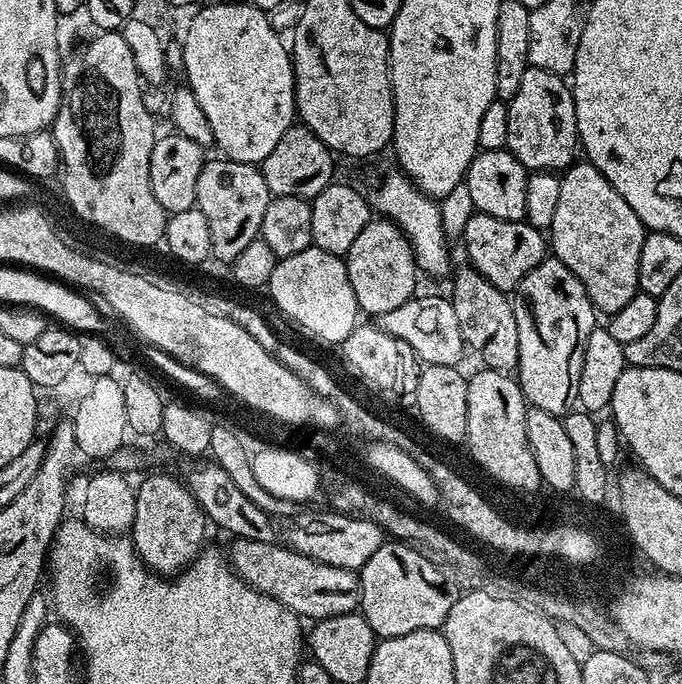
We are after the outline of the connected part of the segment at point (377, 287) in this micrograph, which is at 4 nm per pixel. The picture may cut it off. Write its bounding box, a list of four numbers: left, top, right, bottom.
[346,218,418,317]

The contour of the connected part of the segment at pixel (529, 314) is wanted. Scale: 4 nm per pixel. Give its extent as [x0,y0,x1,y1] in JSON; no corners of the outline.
[510,258,598,417]

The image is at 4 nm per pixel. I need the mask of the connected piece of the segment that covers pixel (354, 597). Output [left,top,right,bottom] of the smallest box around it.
[226,538,360,621]

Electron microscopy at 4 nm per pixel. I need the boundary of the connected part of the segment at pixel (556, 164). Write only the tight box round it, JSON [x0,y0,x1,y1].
[507,66,578,173]

